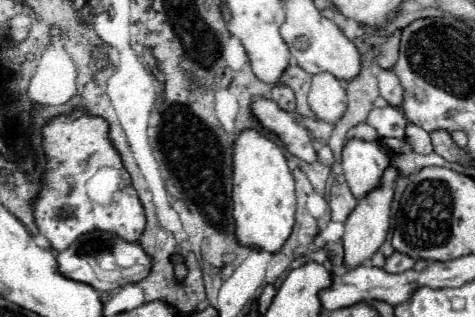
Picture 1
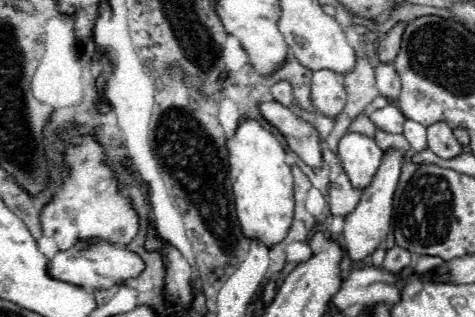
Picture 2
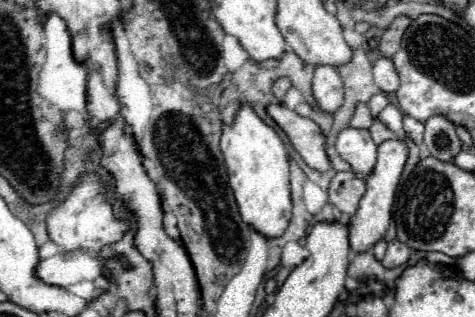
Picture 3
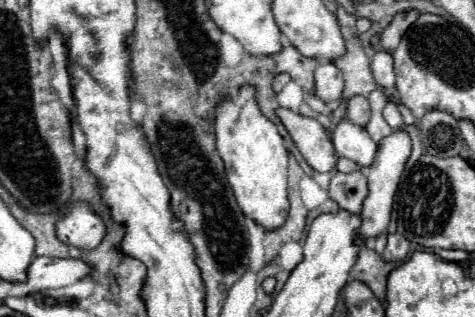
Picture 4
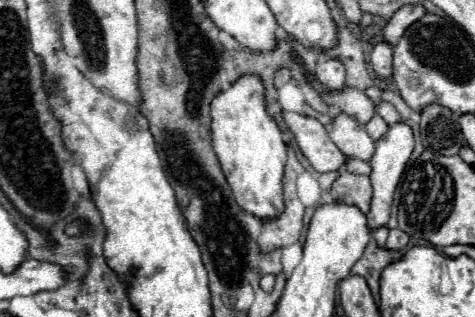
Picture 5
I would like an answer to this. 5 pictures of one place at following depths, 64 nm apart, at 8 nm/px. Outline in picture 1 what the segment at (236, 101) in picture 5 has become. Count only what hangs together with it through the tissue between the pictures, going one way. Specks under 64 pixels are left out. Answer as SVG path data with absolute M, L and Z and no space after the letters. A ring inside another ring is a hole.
M244 130L233 144L233 217L240 246L278 252L294 228L294 178L284 152L258 130Z

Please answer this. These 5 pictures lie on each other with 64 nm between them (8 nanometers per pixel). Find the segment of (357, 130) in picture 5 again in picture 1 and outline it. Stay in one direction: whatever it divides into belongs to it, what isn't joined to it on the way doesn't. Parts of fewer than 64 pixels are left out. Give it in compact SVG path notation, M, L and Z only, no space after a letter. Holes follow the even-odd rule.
M350 140L342 150L342 170L358 200L380 186L382 174L388 166L390 158L378 142Z

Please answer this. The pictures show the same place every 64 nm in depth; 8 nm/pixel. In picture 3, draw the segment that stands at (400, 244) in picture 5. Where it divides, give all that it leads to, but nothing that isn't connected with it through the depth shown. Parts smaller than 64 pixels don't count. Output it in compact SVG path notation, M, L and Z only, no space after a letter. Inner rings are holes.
M392 240L388 244L388 250L386 250L386 256L382 260L382 266L386 268L396 268L396 266L402 266L410 260L410 248L406 244L402 244L400 240Z

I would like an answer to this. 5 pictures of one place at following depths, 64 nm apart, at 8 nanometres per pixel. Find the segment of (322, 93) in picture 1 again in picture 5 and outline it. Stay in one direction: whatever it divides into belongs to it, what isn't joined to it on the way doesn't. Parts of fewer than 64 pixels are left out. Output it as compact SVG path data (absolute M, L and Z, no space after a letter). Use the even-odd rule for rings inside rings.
M322 60L316 66L316 78L324 92L338 92L344 88L344 66L340 60Z

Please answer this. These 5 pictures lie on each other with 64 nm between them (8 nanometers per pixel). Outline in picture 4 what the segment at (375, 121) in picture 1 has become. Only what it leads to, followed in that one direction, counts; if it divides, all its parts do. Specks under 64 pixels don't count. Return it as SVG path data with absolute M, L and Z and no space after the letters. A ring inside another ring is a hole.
M388 102L386 108L384 108L384 120L392 126L392 130L402 130L404 128L404 122L402 122L402 116L398 112L398 106L394 102Z

